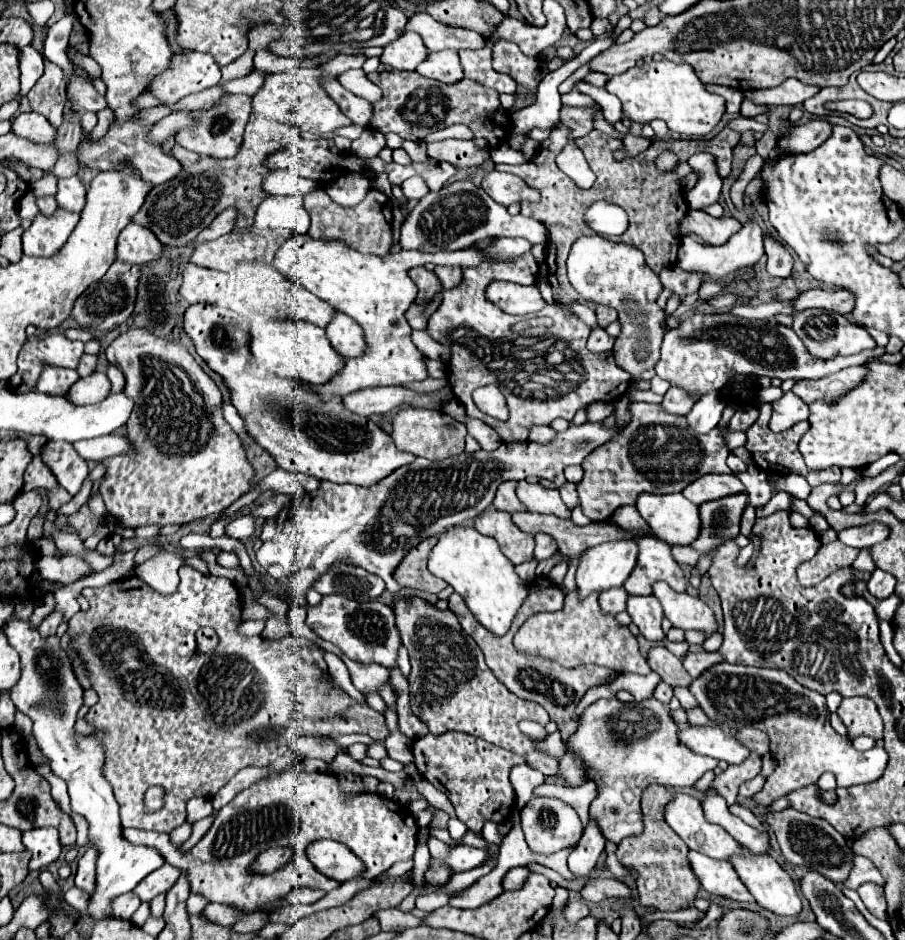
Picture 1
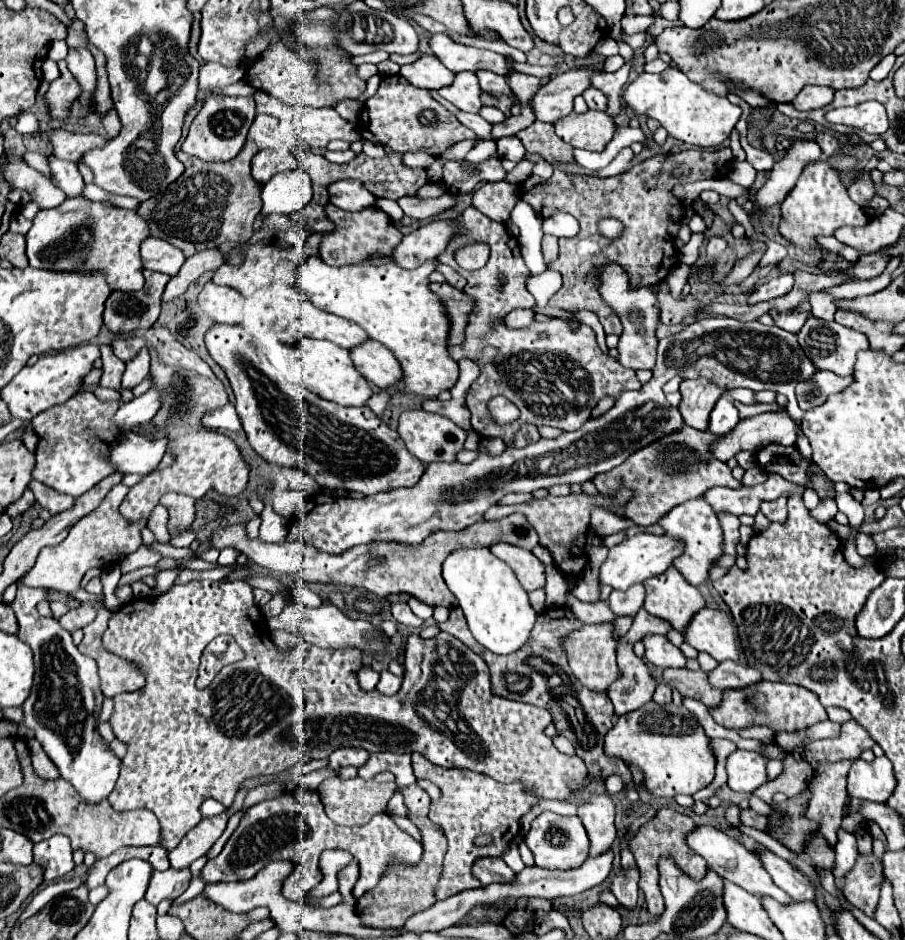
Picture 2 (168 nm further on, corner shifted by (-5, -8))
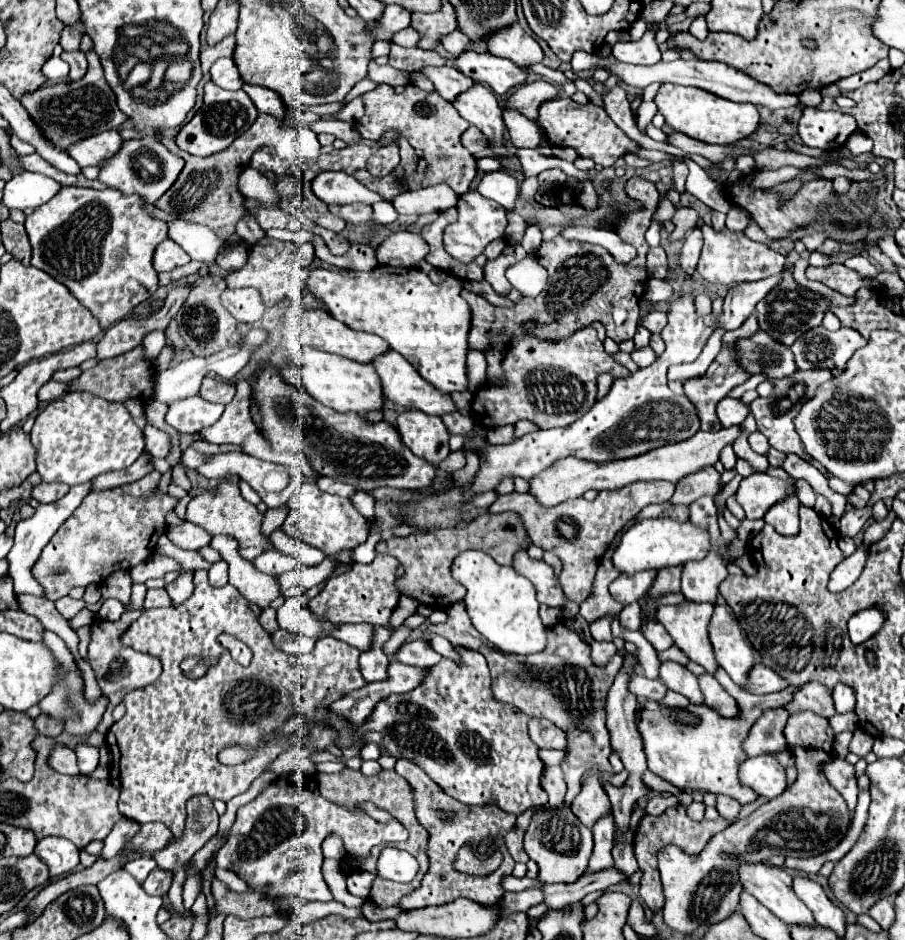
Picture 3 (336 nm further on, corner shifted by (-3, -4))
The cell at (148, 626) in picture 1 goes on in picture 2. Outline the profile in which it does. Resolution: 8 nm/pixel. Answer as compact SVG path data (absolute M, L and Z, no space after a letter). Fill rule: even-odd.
M192 580L172 586L158 598L134 598L110 614L102 642L108 652L136 664L146 678L144 688L116 694L112 698L114 712L110 716L110 726L116 738L128 744L128 752L122 758L120 776L116 788L108 796L108 802L118 812L136 808L152 810L160 820L162 846L166 850L176 848L182 836L200 822L198 808L206 798L216 798L228 808L244 780L274 776L294 764L314 758L328 758L342 746L360 746L368 752L388 750L394 754L422 752L438 766L468 768L488 774L498 782L520 780L526 788L546 800L584 800L584 788L572 790L568 786L568 782L580 784L586 778L588 772L584 762L578 756L568 756L556 750L552 740L542 732L552 722L550 712L546 708L494 694L488 664L464 642L446 632L440 632L428 640L418 634L410 634L406 638L408 676L402 690L394 698L382 696L376 690L364 692L358 686L356 672L362 666L362 654L358 654L358 650L326 650L312 644L308 646L306 642L292 650L278 648L268 636L268 626L260 608L254 604L252 586L240 580ZM218 634L230 634L236 638L236 644L244 650L244 658L224 666L208 688L198 690L196 674L200 654ZM420 652L436 654L438 678L424 676L420 668Z

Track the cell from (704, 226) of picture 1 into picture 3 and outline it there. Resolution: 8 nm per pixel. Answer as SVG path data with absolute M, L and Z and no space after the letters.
M732 206L730 212L728 212L728 218L726 218L726 228L730 232L744 232L746 226L750 222L750 216L746 210L738 208L738 206Z

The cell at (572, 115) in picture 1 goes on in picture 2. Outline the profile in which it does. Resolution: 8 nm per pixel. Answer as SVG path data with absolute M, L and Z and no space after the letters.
M588 110L584 114L570 112L556 124L556 134L574 148L584 150L604 150L610 142L616 126L608 112Z

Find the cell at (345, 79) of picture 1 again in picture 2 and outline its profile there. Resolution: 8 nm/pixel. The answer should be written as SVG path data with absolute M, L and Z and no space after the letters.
M322 22L312 28L296 28L302 52L296 54L286 46L270 46L258 60L248 68L246 82L256 90L274 94L284 104L300 106L332 106L338 98L360 98L366 92L366 82L356 76L356 66L348 62L346 54L334 56L334 34L330 32L330 22Z

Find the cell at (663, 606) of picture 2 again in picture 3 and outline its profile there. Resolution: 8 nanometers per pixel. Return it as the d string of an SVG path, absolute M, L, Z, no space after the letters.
M684 602L684 606L660 606L658 614L658 622L668 630L668 634L672 636L674 644L696 664L704 666L708 674L714 674L720 664L714 658L714 648L712 642L708 638L708 622L712 618L712 604L692 604L692 602Z

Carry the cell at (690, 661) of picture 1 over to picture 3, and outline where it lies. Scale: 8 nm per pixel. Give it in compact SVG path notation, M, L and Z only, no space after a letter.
M756 664L752 668L752 678L748 682L748 690L754 694L770 694L770 692L780 692L788 686L788 682L776 674L772 668Z

